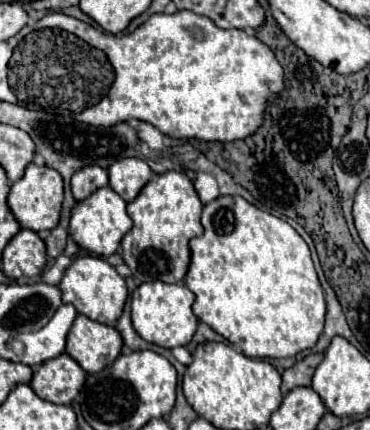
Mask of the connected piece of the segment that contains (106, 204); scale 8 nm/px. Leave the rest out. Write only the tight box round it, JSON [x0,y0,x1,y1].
[69,187,133,257]

